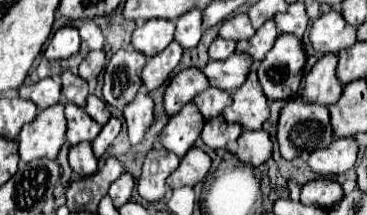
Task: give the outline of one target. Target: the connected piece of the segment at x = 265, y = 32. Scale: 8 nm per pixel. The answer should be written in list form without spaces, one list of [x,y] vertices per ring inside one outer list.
[[[268,20],[260,30],[256,30],[256,34],[250,40],[238,42],[236,52],[246,52],[254,58],[254,62],[260,62],[268,54],[268,50],[274,46],[276,36],[278,36],[278,28],[274,20]]]

